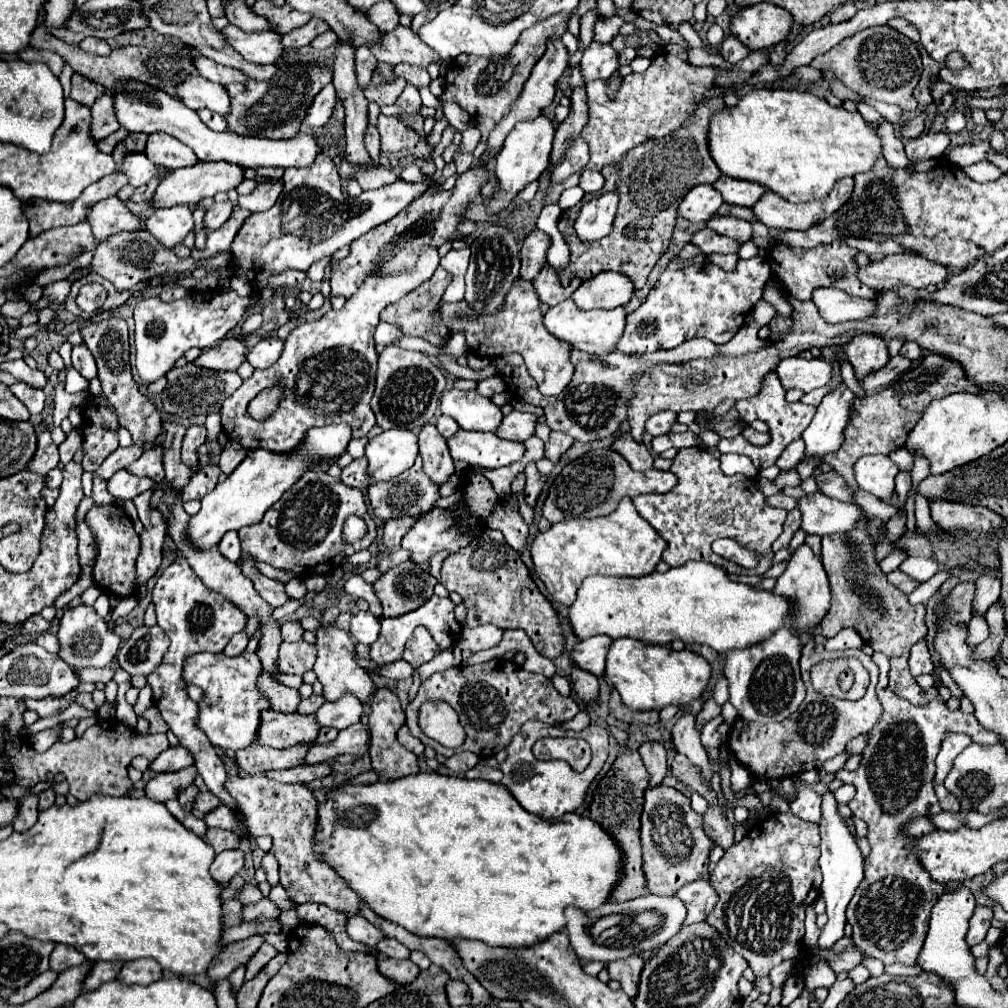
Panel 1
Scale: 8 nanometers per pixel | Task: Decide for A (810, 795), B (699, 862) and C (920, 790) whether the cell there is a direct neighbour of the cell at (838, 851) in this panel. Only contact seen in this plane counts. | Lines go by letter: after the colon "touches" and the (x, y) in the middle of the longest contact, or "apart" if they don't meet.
A: touches (819, 809)
B: apart
C: touches (856, 888)

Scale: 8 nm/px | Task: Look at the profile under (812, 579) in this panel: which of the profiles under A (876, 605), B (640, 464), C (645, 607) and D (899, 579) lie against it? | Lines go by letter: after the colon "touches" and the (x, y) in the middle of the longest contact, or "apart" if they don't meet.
A: touches (829, 587)
B: apart
C: touches (790, 600)
D: apart

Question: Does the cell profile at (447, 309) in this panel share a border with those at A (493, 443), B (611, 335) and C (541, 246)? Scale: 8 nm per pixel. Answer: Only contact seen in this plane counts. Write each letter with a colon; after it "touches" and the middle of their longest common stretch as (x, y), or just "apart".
A: apart
B: touches (555, 335)
C: touches (526, 279)

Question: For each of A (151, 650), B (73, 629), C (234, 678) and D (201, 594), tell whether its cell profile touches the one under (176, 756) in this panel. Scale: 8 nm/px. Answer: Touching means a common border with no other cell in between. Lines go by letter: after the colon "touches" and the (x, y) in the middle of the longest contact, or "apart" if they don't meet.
A: apart
B: apart
C: apart
D: touches (188, 752)

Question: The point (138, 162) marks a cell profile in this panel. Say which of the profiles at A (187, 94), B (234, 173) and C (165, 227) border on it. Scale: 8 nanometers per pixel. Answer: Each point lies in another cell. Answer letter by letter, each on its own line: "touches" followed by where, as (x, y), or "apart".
A: apart
B: touches (165, 176)
C: apart

